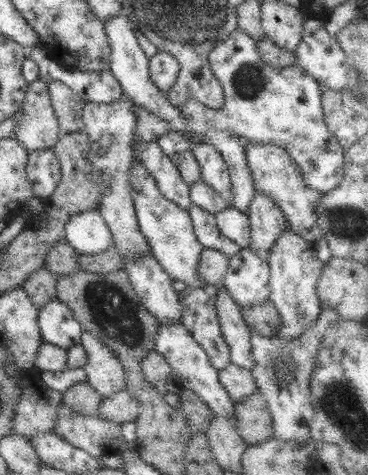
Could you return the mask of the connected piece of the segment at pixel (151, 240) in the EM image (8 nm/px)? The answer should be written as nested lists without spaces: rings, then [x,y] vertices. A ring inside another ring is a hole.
[[[134,162],[130,174],[131,199],[141,234],[150,246],[151,254],[156,257],[159,265],[165,269],[173,281],[183,282],[187,287],[205,289],[211,296],[215,296],[219,288],[211,288],[203,284],[197,274],[197,266],[204,246],[197,240],[187,212],[161,195],[157,182],[147,173],[143,164]]]

